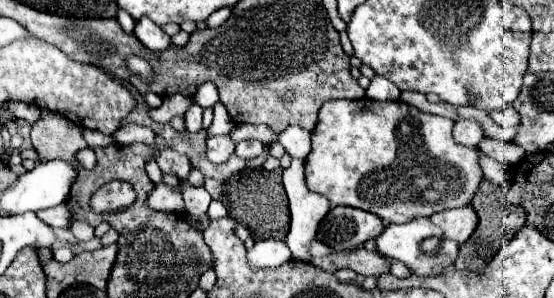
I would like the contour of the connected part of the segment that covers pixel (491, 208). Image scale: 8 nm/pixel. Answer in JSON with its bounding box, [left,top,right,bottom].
[456,181,526,273]

